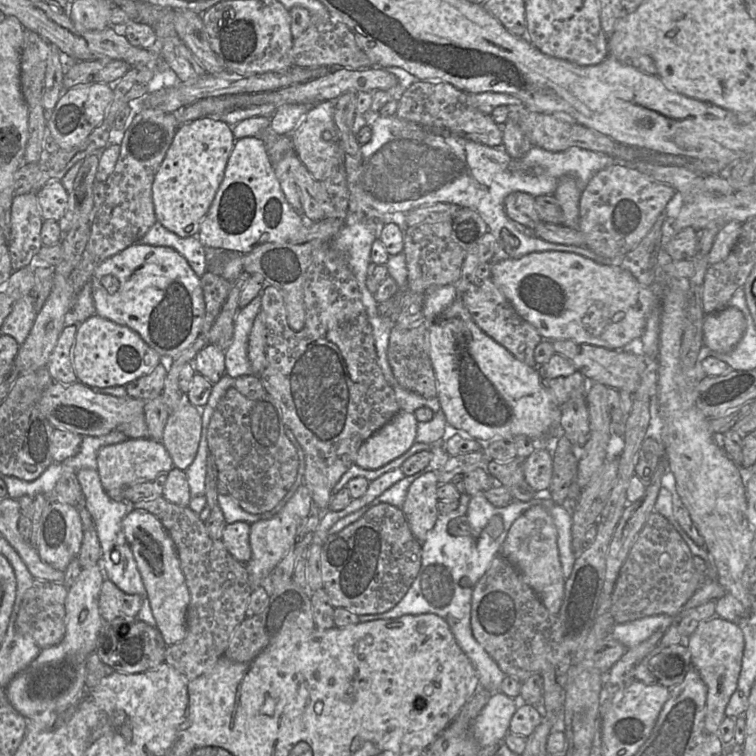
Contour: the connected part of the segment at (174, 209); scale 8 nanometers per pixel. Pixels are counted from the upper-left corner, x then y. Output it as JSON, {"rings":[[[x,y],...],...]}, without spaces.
{"rings":[[[210,117],[180,124],[155,175],[152,198],[156,219],[182,238],[197,236],[224,177],[235,144],[231,125]]]}

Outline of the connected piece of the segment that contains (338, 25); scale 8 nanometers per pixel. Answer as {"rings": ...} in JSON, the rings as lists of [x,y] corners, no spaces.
{"rings":[[[331,13],[327,15],[311,15],[307,29],[293,40],[290,50],[290,62],[291,66],[297,67],[371,67],[368,56],[357,45],[352,31]]]}

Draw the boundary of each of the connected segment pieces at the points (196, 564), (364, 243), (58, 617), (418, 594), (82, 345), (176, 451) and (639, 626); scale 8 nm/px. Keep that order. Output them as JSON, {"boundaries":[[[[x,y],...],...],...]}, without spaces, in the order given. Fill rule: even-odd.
{"boundaries":[[[[162,495],[137,501],[133,506],[134,509],[144,509],[156,516],[168,531],[176,547],[181,570],[189,589],[190,601],[186,614],[186,636],[180,642],[167,646],[164,663],[169,664],[188,679],[195,679],[215,666],[224,654],[235,628],[246,618],[246,608],[253,591],[249,584],[246,566],[227,551],[221,539],[210,538],[205,522],[200,520],[199,514],[188,506],[181,507],[171,503]]],[[[396,115],[378,116],[375,120],[371,120],[370,127],[371,140],[360,147],[362,164],[357,184],[350,185],[349,211],[345,218],[345,225],[329,241],[329,245],[339,255],[344,255],[358,283],[362,303],[373,329],[378,364],[386,381],[394,389],[400,411],[414,413],[421,407],[428,407],[435,415],[428,422],[418,422],[416,443],[403,455],[383,467],[365,470],[353,464],[334,486],[332,497],[346,487],[353,478],[364,477],[371,482],[391,470],[400,468],[402,463],[413,454],[441,445],[444,443],[441,440],[447,426],[439,399],[437,397],[426,399],[401,387],[388,362],[389,336],[396,325],[395,319],[383,317],[378,313],[378,303],[366,287],[366,277],[371,264],[371,247],[378,239],[380,230],[377,215],[395,212],[406,214],[415,208],[435,203],[451,203],[459,208],[470,208],[482,217],[488,230],[495,237],[495,252],[490,264],[543,251],[575,253],[602,265],[614,265],[616,262],[614,259],[596,254],[585,246],[551,243],[538,238],[532,235],[532,229],[525,228],[510,219],[504,210],[504,199],[510,193],[524,192],[533,197],[553,195],[559,179],[565,175],[573,177],[583,190],[597,172],[617,163],[613,157],[578,147],[571,147],[562,152],[550,152],[532,145],[522,158],[513,159],[503,147],[488,147],[453,135],[445,129],[426,127],[398,118]],[[503,235],[513,235],[519,239],[519,246],[516,248],[507,246],[502,240]]],[[[34,579],[22,600],[16,619],[16,629],[30,635],[41,649],[61,642],[65,634],[65,600],[69,588],[63,583]]],[[[479,492],[474,496],[461,494],[458,500],[458,508],[446,514],[439,514],[434,527],[427,533],[426,539],[422,542],[421,567],[404,597],[387,612],[360,615],[359,622],[392,619],[407,614],[436,614],[447,621],[459,647],[473,664],[478,674],[480,688],[491,694],[499,692],[500,685],[506,675],[477,642],[471,629],[471,603],[474,587],[490,567],[493,558],[501,552],[502,545],[513,522],[524,511],[534,505],[544,506],[552,516],[557,529],[557,545],[565,578],[568,578],[571,574],[577,558],[571,544],[572,513],[556,504],[549,492],[537,492],[536,497],[537,499],[532,501],[513,501],[506,507],[496,507],[486,499],[484,492]],[[463,515],[468,517],[471,535],[450,535],[448,533],[448,523]],[[495,516],[502,519],[503,532],[498,537],[493,538],[487,533],[486,527]],[[462,577],[470,579],[469,587],[463,588],[460,586],[459,581]]],[[[96,314],[78,325],[70,354],[77,381],[92,388],[126,386],[150,373],[161,356],[148,346],[138,333]]],[[[183,402],[170,414],[161,443],[170,454],[175,468],[185,471],[194,461],[201,429],[201,412],[189,402]]],[[[667,614],[646,616],[616,624],[612,630],[611,638],[621,642],[629,649],[647,640],[659,629],[667,629],[672,623],[673,617]]]]}

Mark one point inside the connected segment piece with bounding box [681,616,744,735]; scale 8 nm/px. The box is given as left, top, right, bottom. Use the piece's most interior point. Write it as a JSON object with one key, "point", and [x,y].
{"point":[716,646]}

